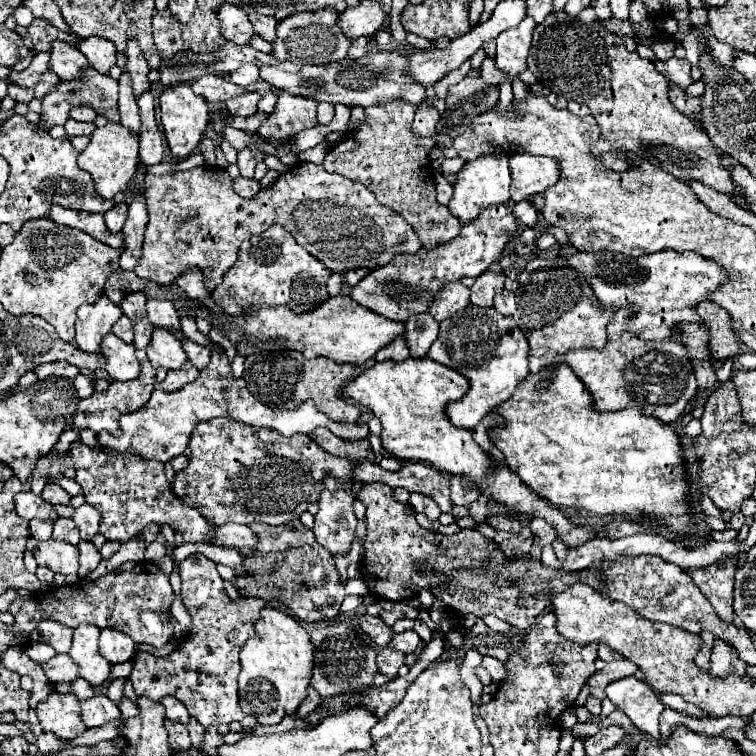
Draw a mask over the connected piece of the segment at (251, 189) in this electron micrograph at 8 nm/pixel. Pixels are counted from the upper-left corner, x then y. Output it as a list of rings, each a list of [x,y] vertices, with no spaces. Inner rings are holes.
[[[239,176],[239,178],[233,180],[233,190],[239,196],[243,196],[243,198],[253,198],[261,190],[261,186],[259,186],[259,182],[255,178],[243,178],[243,176]]]

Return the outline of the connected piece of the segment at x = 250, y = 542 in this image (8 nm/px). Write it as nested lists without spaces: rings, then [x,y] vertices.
[[[225,524],[215,530],[211,538],[215,538],[217,544],[227,548],[255,548],[255,536],[249,526],[241,524]]]

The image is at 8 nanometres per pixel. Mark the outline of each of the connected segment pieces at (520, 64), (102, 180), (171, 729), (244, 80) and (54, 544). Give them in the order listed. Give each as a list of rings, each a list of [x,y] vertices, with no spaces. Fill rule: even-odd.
[[[527,16],[517,28],[505,30],[497,36],[495,64],[505,74],[507,80],[527,70],[527,52],[531,48],[533,28],[535,28],[535,20]]]
[[[107,122],[103,128],[97,128],[93,132],[89,146],[79,154],[77,164],[81,170],[91,174],[95,188],[103,198],[113,198],[117,192],[127,190],[131,178],[139,168],[137,136],[129,128],[123,128],[123,124],[119,122]]]
[[[165,720],[165,728],[167,728],[167,734],[169,734],[169,746],[171,746],[173,750],[185,750],[185,748],[191,746],[187,726]]]
[[[243,64],[243,66],[239,66],[239,68],[231,74],[231,82],[239,84],[239,86],[243,86],[243,88],[259,82],[259,78],[261,78],[261,76],[259,76],[259,68],[255,68],[255,64]]]
[[[47,540],[41,542],[35,550],[33,556],[39,566],[47,566],[53,572],[59,574],[77,574],[77,564],[79,564],[79,550],[77,546],[65,542],[65,540]]]

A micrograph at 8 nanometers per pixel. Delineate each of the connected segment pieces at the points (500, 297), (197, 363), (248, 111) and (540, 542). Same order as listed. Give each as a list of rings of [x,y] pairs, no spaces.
[[[503,290],[495,296],[495,310],[503,316],[511,316],[515,312],[517,304],[515,304],[515,296],[511,290]]]
[[[185,342],[185,344],[183,344],[183,350],[185,350],[189,362],[191,362],[197,370],[207,368],[207,364],[209,364],[209,348],[199,346],[199,344],[195,344],[195,342]]]
[[[245,92],[243,96],[237,96],[233,100],[227,100],[227,110],[233,116],[251,116],[257,112],[257,102],[259,102],[259,94],[257,92]]]
[[[533,518],[529,528],[533,532],[533,540],[535,540],[537,546],[547,546],[547,544],[551,544],[557,538],[555,530],[551,526],[547,526],[547,522],[541,520],[541,518]]]

